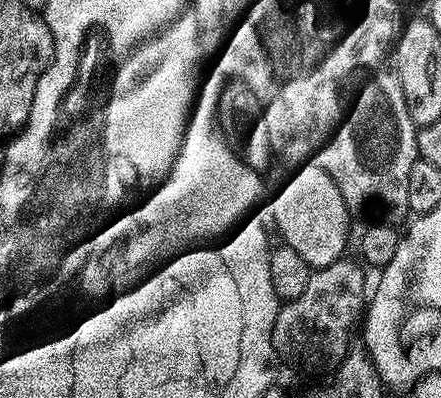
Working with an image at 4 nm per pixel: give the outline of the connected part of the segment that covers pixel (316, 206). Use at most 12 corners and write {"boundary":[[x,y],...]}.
{"boundary":[[304,163],[272,197],[279,240],[320,269],[345,256],[350,214]]}

